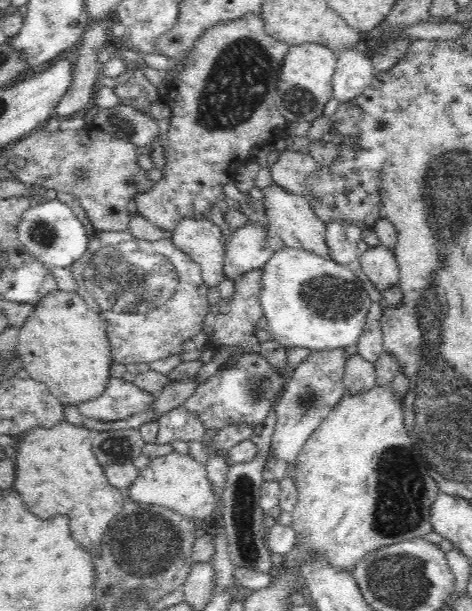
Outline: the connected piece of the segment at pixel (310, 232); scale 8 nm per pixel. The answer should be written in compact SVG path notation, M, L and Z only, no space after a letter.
M275 183L263 192L266 218L270 221L269 231L278 233L285 243L285 248L310 251L317 257L333 260L333 254L326 242L327 223L316 214L307 196L294 195Z

